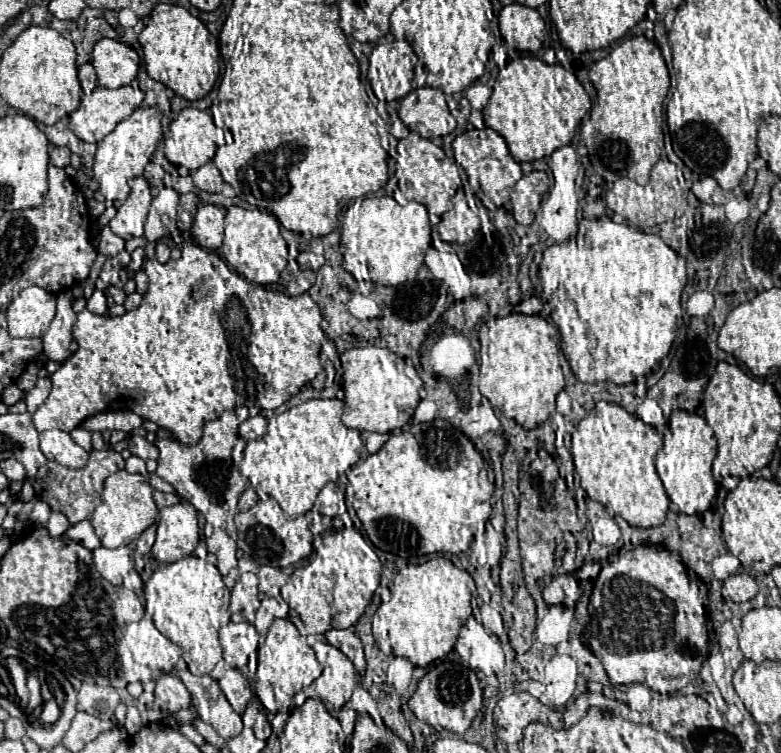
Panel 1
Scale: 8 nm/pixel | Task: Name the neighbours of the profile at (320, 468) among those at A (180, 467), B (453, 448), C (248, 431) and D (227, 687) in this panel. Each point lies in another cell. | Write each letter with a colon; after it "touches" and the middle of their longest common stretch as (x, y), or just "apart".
A: touches (244, 475)
B: touches (351, 467)
C: touches (261, 436)
D: apart

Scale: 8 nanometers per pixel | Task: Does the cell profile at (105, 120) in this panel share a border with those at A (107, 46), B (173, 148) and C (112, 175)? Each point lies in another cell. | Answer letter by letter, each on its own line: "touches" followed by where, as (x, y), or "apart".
A: touches (116, 87)
B: apart
C: touches (118, 123)

